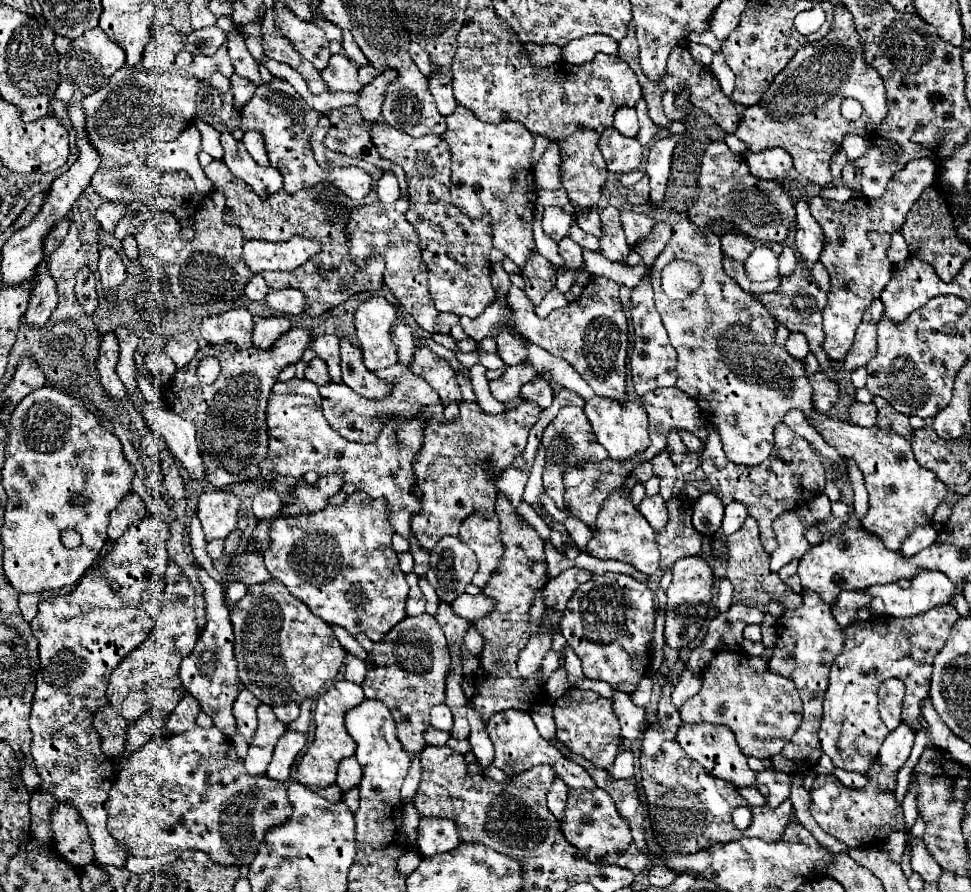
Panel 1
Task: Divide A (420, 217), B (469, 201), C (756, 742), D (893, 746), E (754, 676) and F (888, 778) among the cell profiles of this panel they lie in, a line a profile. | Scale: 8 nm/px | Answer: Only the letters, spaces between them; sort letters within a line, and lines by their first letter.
A
B
C E
D F

